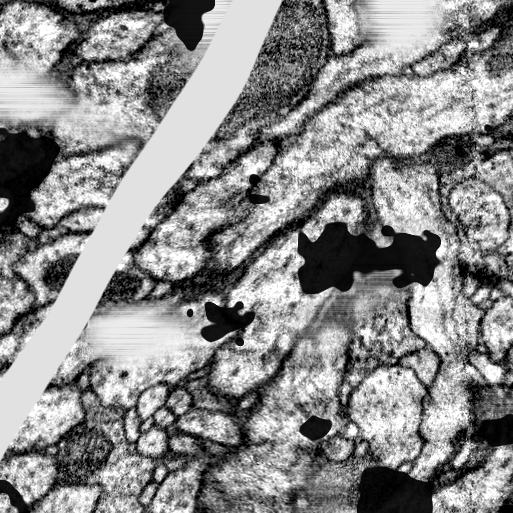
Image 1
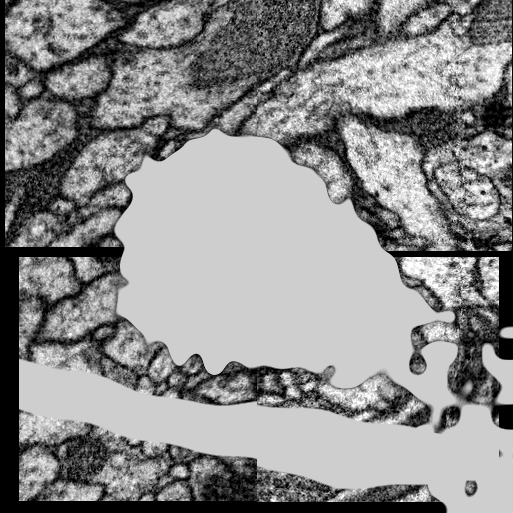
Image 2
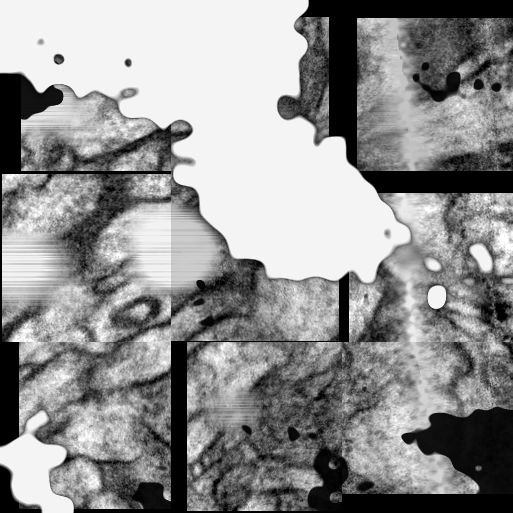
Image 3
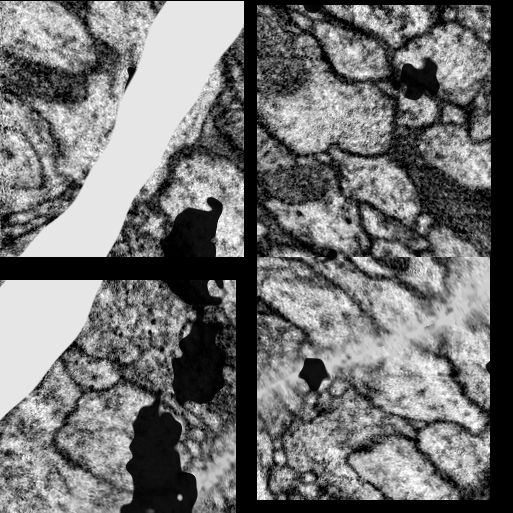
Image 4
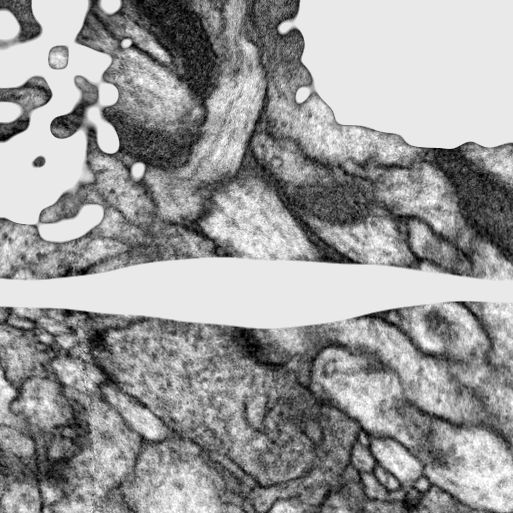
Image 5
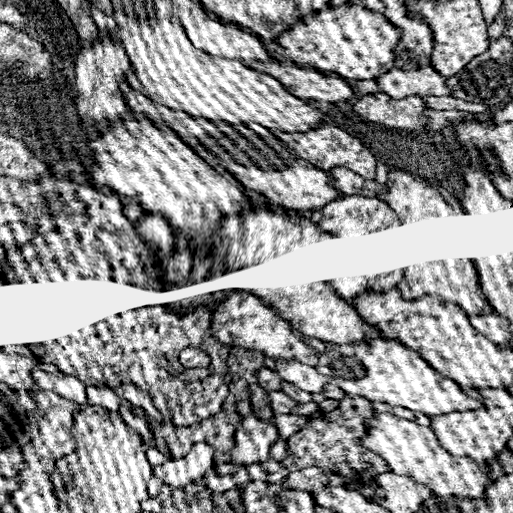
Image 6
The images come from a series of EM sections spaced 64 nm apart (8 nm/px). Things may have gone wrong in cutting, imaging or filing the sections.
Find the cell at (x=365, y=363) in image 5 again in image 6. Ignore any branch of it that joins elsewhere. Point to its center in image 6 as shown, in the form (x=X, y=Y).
(x=240, y=321)

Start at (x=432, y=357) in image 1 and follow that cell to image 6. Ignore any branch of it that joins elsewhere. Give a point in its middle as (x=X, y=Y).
(x=60, y=385)

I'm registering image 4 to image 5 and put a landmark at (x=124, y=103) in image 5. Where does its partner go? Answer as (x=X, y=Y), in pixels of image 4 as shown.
(x=13, y=36)

